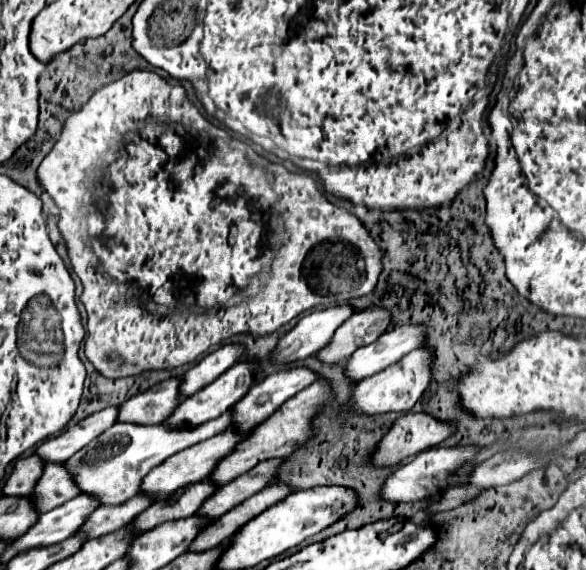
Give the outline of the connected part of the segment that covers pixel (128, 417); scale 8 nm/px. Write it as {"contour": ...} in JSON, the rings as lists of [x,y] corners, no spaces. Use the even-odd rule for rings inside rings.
{"contour":[[[170,377],[148,391],[134,395],[120,407],[118,421],[128,423],[162,423],[172,415],[172,411],[182,403],[180,399],[180,377]]]}

